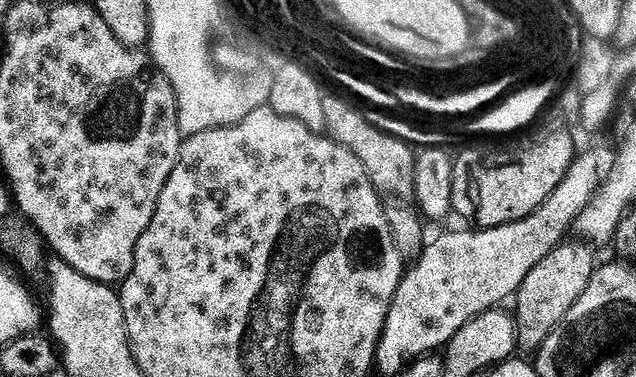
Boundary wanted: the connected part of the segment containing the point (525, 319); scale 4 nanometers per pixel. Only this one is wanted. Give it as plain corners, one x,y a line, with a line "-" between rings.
572,240
557,246
554,252
550,252
550,256
546,256
546,260
542,260
542,264
538,264
535,270
530,272
519,292
514,295
516,344
521,351
538,351
552,330
564,321
576,298
588,287
588,279
592,277
593,267
597,262
591,254
593,251
587,245
584,246
575,246

